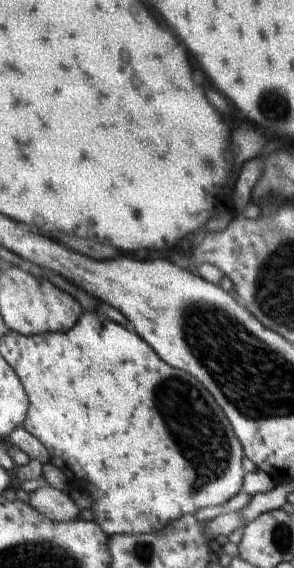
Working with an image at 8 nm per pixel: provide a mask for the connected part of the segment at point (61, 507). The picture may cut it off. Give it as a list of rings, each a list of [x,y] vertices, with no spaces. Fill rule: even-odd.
[[[43,485],[29,493],[28,504],[51,521],[66,522],[79,517],[79,509],[73,499],[52,486]]]

